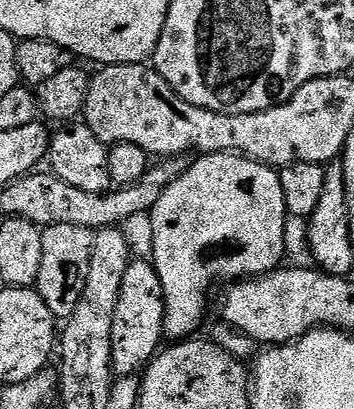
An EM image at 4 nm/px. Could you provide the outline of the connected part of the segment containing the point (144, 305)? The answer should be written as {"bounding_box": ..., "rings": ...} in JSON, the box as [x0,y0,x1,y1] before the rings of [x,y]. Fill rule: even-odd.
{"bounding_box":[111,261,167,377],"rings":[[[131,261],[128,264],[112,321],[111,366],[119,377],[138,376],[155,358],[161,347],[159,342],[165,339],[163,318],[167,315],[167,303],[163,300],[161,277],[157,277],[154,262],[146,262]]]}

